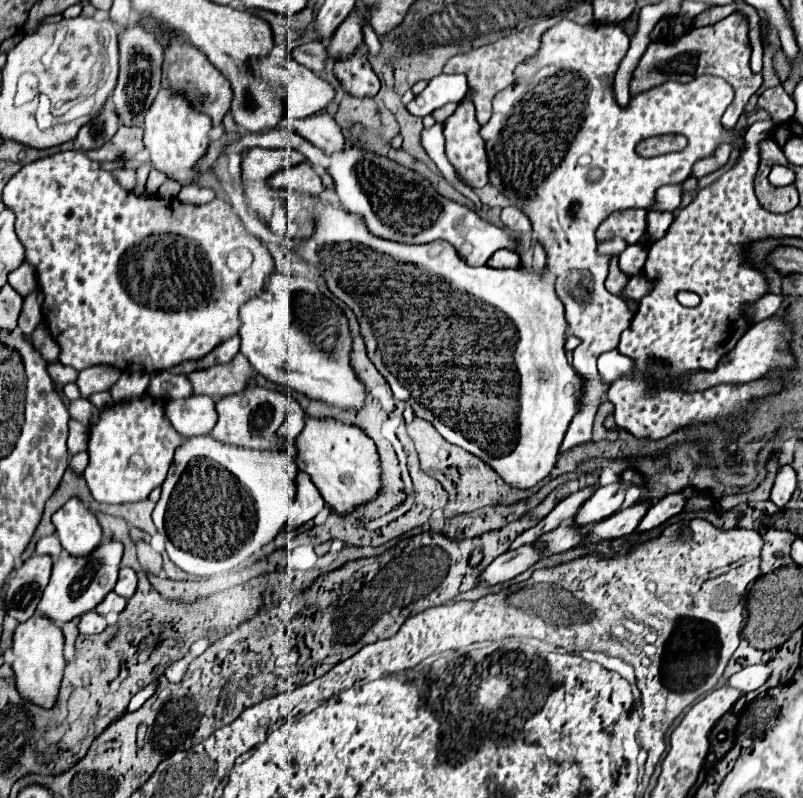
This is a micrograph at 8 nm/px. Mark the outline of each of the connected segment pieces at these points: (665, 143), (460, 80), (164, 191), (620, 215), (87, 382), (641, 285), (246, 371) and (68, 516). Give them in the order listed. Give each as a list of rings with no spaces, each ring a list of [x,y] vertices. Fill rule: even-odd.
[[[671,134],[647,138],[636,146],[636,151],[640,156],[662,156],[670,152],[680,152],[682,148],[686,148],[686,137]]]
[[[440,74],[434,80],[430,80],[428,86],[424,88],[424,92],[420,92],[406,108],[412,116],[422,118],[422,116],[432,114],[436,108],[440,108],[448,102],[462,102],[466,92],[468,92],[466,76],[462,76],[462,74],[456,74],[456,76]]]
[[[168,180],[165,182],[158,190],[158,196],[166,200],[176,198],[179,191],[181,190],[181,185],[174,180]]]
[[[626,210],[614,212],[598,226],[596,240],[606,242],[614,236],[620,236],[626,244],[636,244],[638,238],[646,232],[646,212],[644,210]]]
[[[98,365],[86,368],[79,372],[76,380],[76,386],[80,390],[80,398],[90,398],[96,392],[104,392],[108,390],[122,372],[116,372],[116,368],[106,365]]]
[[[638,274],[628,280],[628,286],[626,286],[626,292],[622,292],[622,298],[630,298],[638,302],[648,292],[650,292],[650,284],[644,280],[644,274]]]
[[[238,354],[230,364],[218,364],[208,370],[198,370],[188,374],[194,392],[206,394],[210,398],[222,398],[230,394],[244,392],[246,384],[252,382],[252,366],[246,356]]]
[[[78,498],[68,500],[52,516],[52,522],[62,548],[74,558],[88,556],[98,544],[102,544],[102,528],[96,516]]]

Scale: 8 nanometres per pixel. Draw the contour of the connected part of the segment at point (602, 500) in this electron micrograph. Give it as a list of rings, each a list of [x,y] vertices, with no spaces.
[[[626,470],[622,474],[622,480],[616,482],[616,484],[608,484],[608,486],[602,486],[598,488],[576,512],[574,516],[574,526],[590,526],[590,524],[596,524],[608,516],[612,516],[622,500],[624,500],[624,494],[626,494],[626,488],[628,486],[638,486],[642,484],[642,476],[634,470]]]

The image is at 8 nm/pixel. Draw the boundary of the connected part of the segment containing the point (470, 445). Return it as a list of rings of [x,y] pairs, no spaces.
[[[316,196],[300,198],[300,206],[314,210],[316,216],[314,216],[314,234],[308,240],[300,242],[298,252],[300,252],[300,256],[304,256],[306,262],[310,262],[318,268],[322,262],[322,276],[326,278],[330,292],[354,310],[354,314],[360,322],[362,336],[366,340],[368,356],[370,356],[372,364],[378,368],[378,372],[388,380],[394,398],[410,402],[410,406],[418,418],[430,422],[438,430],[438,434],[444,440],[448,440],[450,444],[464,448],[472,456],[478,456],[484,464],[488,464],[502,478],[504,484],[526,490],[526,488],[536,486],[540,480],[544,480],[556,464],[556,456],[558,456],[560,444],[564,440],[566,428],[568,428],[570,420],[574,418],[574,412],[578,412],[578,394],[582,392],[582,380],[572,370],[572,366],[566,358],[565,344],[566,338],[568,338],[566,336],[568,322],[564,316],[564,304],[554,290],[554,282],[556,282],[554,274],[550,274],[548,270],[544,274],[530,272],[530,280],[524,280],[528,274],[528,270],[524,266],[520,266],[516,270],[508,270],[508,268],[494,270],[488,266],[468,266],[466,260],[462,260],[448,242],[436,240],[430,244],[416,246],[416,244],[380,240],[366,230],[364,222],[358,216],[352,216],[352,214],[344,212],[342,208],[332,208],[328,202],[324,202]]]

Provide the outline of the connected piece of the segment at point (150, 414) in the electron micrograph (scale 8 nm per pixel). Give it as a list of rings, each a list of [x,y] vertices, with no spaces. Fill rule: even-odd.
[[[142,394],[100,410],[98,422],[90,426],[86,448],[90,462],[84,470],[86,484],[96,502],[138,502],[146,500],[154,488],[162,486],[174,464],[174,452],[182,446],[182,436],[168,422],[164,404],[164,400]]]

